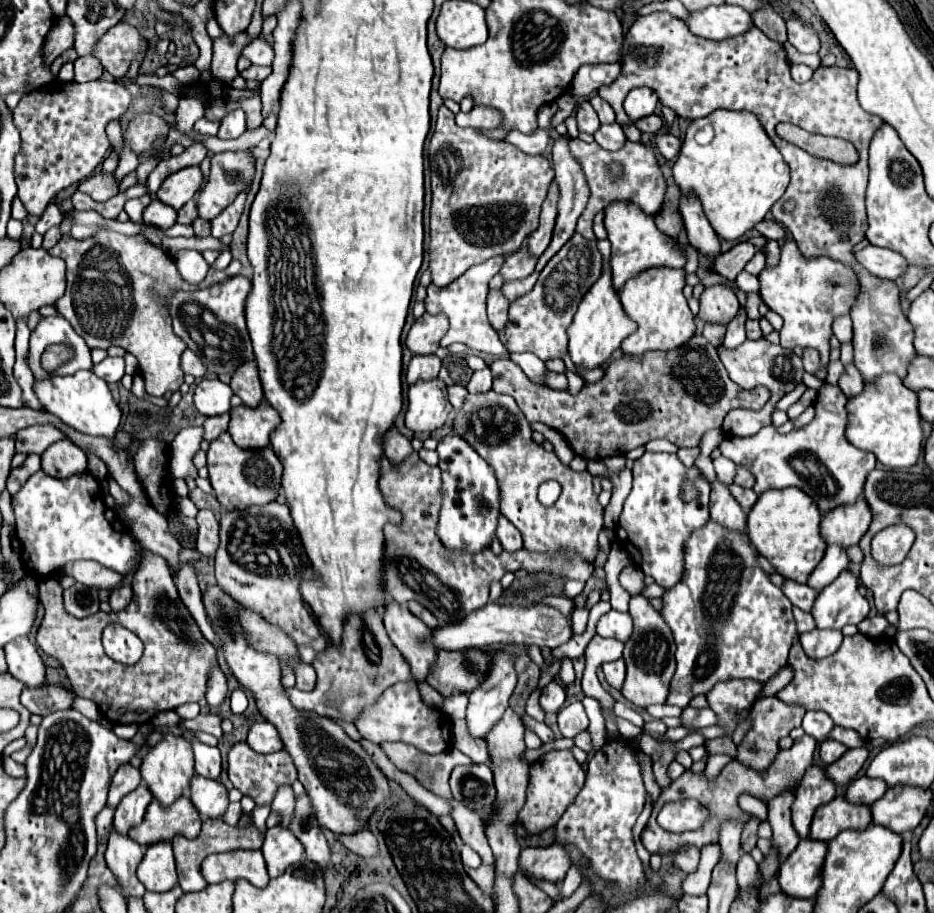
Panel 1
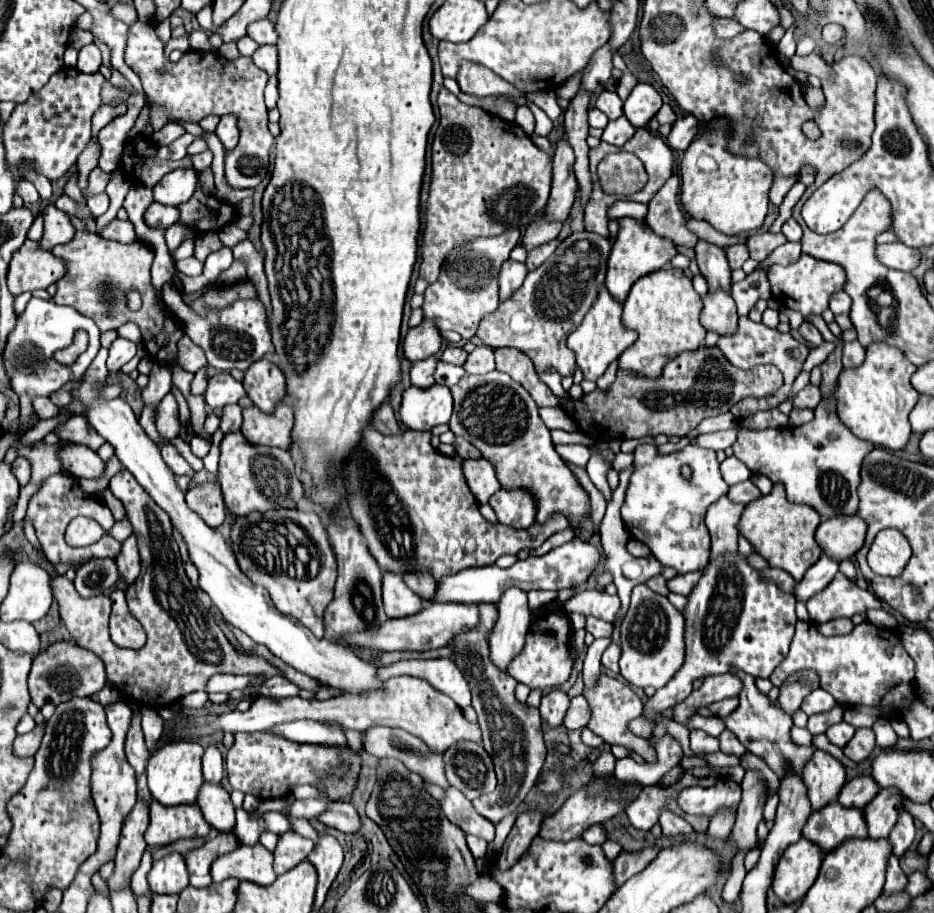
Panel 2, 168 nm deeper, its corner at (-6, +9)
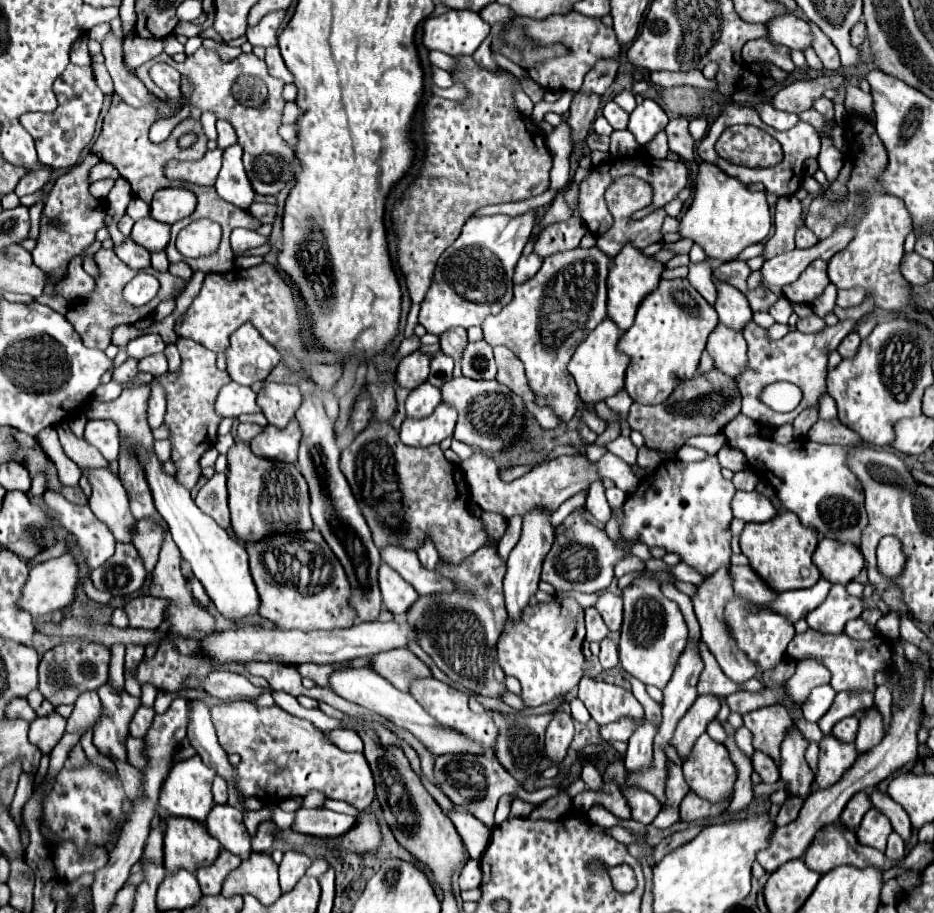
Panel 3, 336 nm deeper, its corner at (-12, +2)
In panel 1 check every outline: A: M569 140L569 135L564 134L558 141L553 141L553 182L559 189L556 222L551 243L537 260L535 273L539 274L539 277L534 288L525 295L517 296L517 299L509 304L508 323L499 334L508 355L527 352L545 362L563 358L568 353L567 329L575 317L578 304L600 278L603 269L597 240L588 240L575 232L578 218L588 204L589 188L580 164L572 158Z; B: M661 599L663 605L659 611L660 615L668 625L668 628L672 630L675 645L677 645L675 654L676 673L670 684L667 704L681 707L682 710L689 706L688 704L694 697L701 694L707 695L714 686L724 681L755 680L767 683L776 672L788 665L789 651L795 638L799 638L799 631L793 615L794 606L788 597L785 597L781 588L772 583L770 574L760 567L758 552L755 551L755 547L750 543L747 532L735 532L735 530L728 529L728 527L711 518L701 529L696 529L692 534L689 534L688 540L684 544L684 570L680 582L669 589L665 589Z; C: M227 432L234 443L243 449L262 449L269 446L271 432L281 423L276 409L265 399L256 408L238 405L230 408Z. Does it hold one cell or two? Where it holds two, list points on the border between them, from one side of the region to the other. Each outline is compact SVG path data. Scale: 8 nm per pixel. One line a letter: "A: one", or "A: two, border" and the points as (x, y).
A: two, border (574, 231), (547, 261), (539, 273)
B: one
C: one

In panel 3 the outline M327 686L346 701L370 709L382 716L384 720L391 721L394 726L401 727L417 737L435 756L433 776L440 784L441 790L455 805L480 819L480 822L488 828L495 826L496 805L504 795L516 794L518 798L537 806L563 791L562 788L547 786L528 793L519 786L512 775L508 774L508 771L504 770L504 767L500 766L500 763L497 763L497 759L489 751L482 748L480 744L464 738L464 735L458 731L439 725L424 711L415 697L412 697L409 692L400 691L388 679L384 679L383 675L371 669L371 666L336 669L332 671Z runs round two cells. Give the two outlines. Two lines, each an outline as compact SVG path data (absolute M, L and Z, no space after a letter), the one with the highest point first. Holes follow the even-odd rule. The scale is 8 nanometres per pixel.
M371 666L342 667L341 669L336 669L332 671L327 686L336 695L346 699L346 701L360 705L360 707L368 710L370 709L370 711L382 716L384 720L391 721L394 726L401 727L412 733L435 757L460 752L470 754L489 753L480 744L464 738L464 735L458 733L458 731L453 731L452 728L439 725L435 719L424 711L424 708L416 701L415 697L412 697L409 692L400 691L388 679L384 679L383 675L379 675L377 671L371 669Z
M460 752L455 754L445 754L435 757L433 776L440 784L441 790L453 801L458 807L464 808L465 812L469 812L474 817L480 819L480 822L487 825L488 828L495 826L494 812L498 800L504 795L516 794L518 798L522 798L529 803L541 805L544 801L551 799L553 796L561 794L562 788L558 787L544 787L533 791L532 793L525 791L519 786L516 779L504 770L504 767L497 763L492 754L470 754L467 752Z

